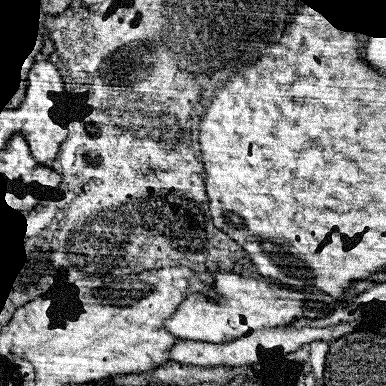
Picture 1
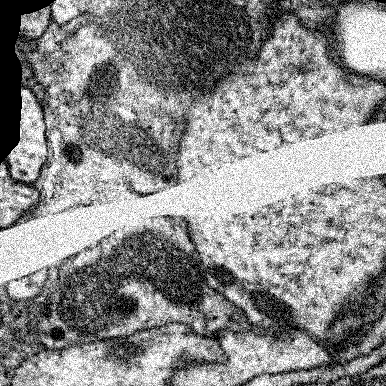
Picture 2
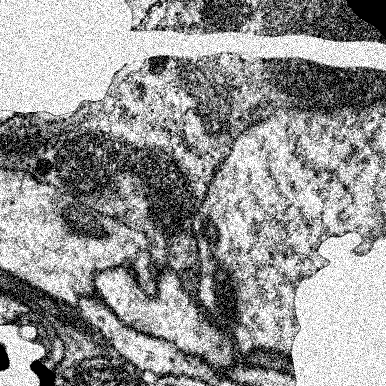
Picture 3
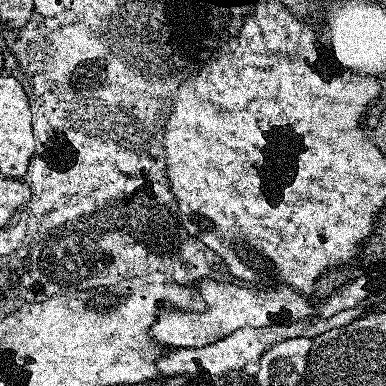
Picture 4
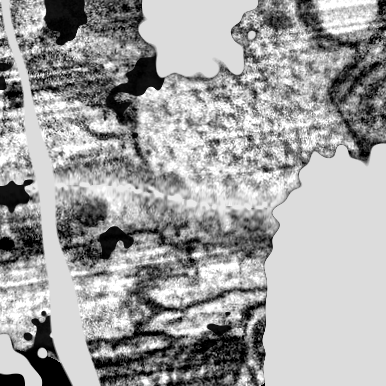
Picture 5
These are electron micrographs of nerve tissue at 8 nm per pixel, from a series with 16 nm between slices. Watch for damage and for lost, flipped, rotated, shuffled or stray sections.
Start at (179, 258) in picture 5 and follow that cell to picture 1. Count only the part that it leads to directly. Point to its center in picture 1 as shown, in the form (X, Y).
(78, 334)

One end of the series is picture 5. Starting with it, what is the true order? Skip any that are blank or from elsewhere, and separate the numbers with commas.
5, 2, 4, 3, 1

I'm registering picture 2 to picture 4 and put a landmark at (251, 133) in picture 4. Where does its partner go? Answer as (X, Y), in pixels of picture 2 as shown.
(261, 141)

